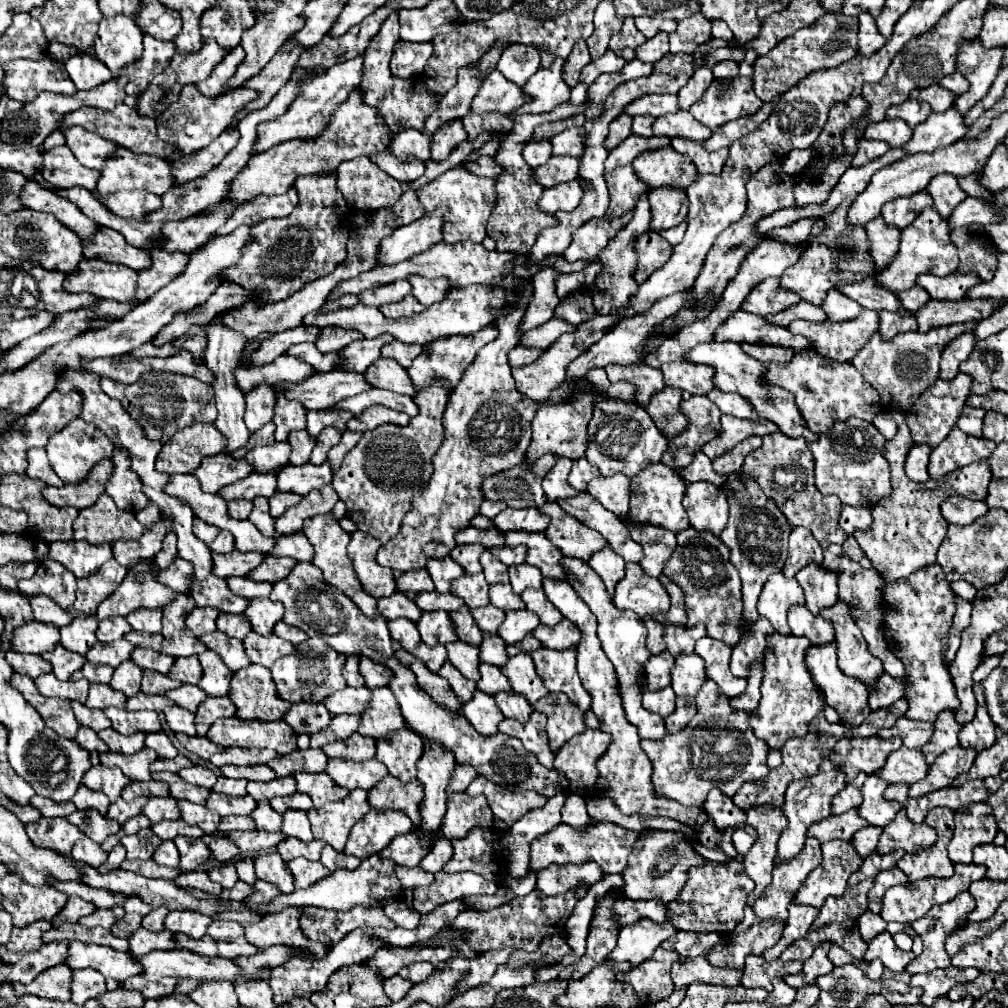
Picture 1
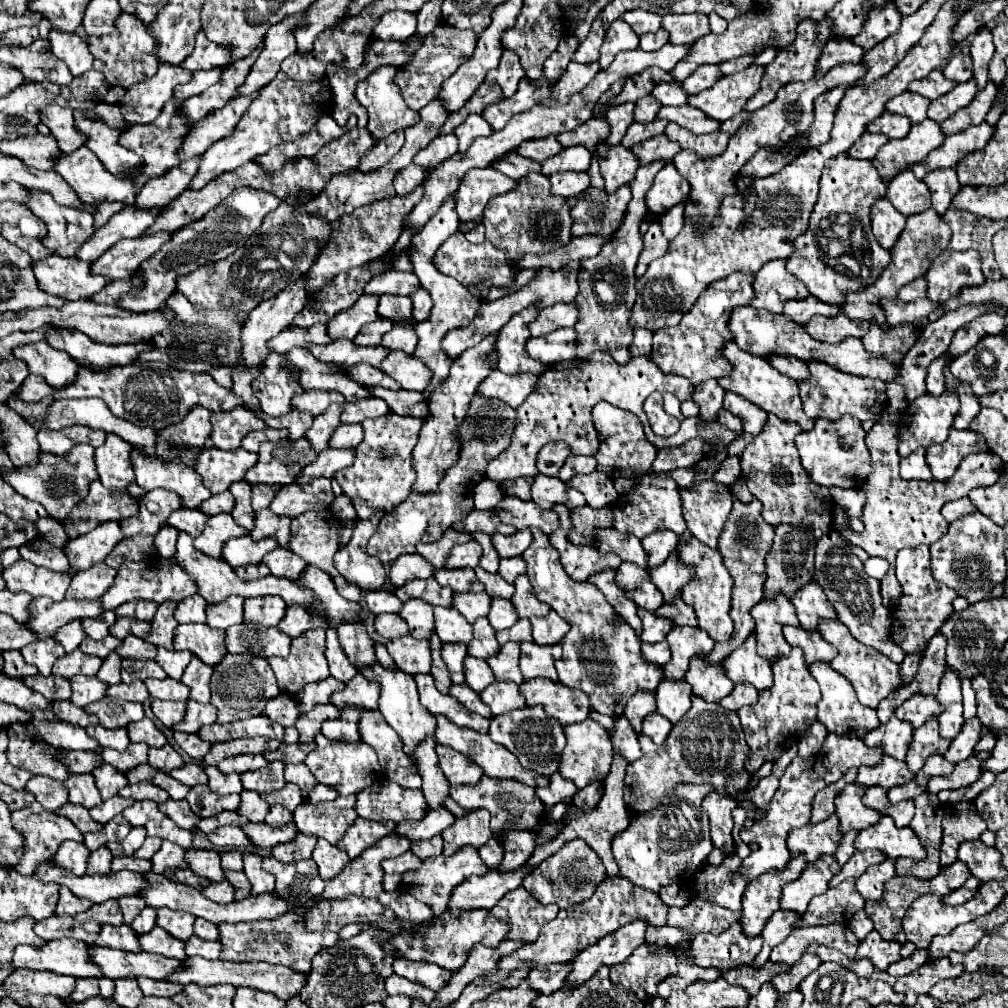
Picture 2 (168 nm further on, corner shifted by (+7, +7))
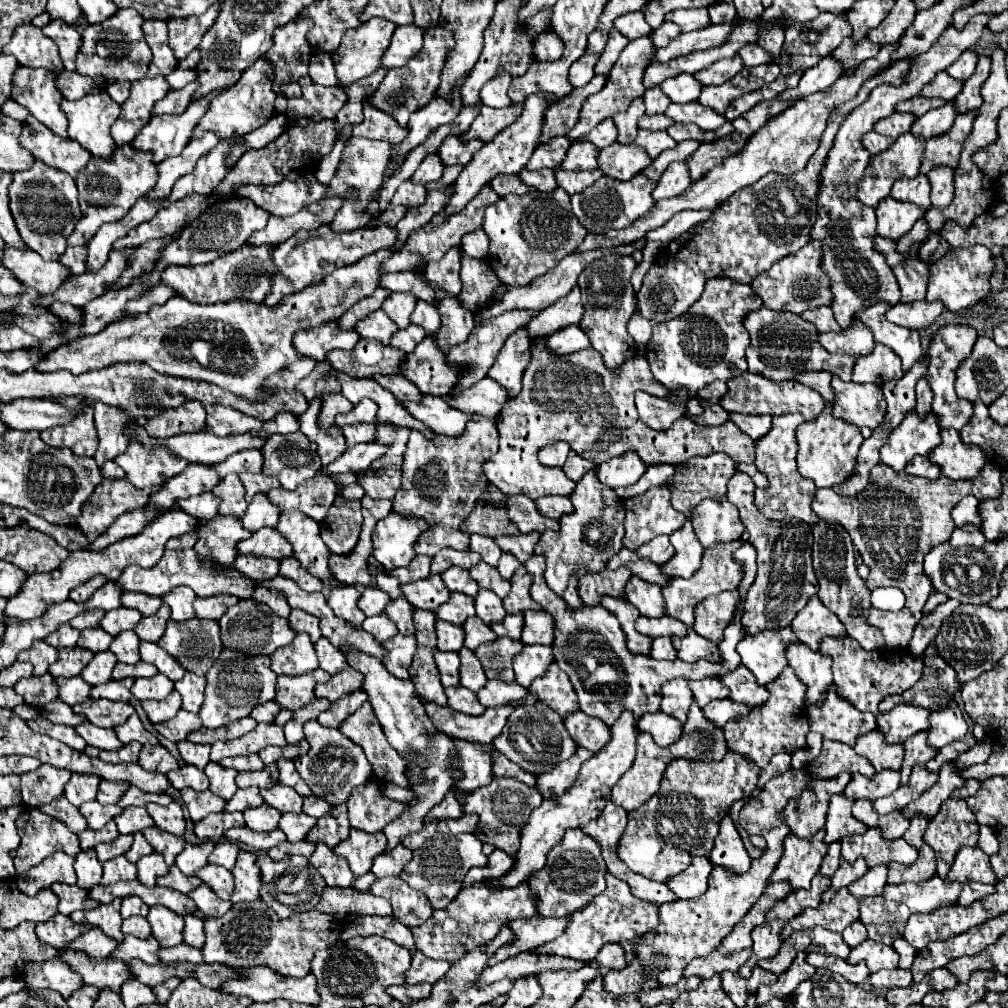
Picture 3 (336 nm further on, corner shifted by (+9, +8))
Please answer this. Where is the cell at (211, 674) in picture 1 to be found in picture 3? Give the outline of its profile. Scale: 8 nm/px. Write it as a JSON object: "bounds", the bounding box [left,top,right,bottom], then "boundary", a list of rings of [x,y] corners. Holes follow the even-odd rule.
{"bounds":[175,672,205,712],"boundary":[[[185,672],[185,676],[175,682],[175,688],[179,690],[179,694],[183,698],[183,706],[181,708],[187,710],[187,712],[199,712],[199,708],[203,704],[205,678],[203,676],[195,676],[193,672]]]}

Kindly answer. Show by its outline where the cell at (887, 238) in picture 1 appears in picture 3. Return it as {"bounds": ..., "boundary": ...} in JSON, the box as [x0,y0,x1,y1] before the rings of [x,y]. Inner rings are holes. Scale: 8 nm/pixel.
{"bounds":[875,198,927,240],"boundary":[[[887,198],[875,210],[875,214],[877,214],[877,234],[887,236],[891,240],[899,240],[903,234],[907,234],[913,228],[913,224],[925,212],[927,212],[925,208],[919,208],[915,204]]]}

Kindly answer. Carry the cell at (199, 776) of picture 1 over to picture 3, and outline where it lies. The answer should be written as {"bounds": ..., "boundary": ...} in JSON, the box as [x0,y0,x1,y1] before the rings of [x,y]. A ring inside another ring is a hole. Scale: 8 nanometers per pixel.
{"bounds":[167,766,207,790],"boundary":[[[181,766],[173,772],[167,772],[167,780],[173,788],[181,790],[181,788],[193,788],[193,790],[207,790],[207,776],[203,770],[195,768],[195,766]]]}

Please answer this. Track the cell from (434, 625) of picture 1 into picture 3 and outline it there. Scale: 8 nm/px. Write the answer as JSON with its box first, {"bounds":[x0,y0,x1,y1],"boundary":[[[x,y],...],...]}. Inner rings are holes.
{"bounds":[385,598,415,636],"boundary":[[[405,598],[391,600],[391,602],[387,604],[385,616],[387,616],[391,622],[395,622],[397,630],[399,630],[403,636],[413,636],[413,634],[415,634],[415,626],[413,626],[413,606],[407,604]]]}

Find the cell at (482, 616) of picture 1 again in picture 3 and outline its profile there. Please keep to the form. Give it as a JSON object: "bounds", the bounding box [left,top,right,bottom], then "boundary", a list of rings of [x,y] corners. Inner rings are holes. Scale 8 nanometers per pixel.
{"bounds":[433,592,475,626],"boundary":[[[453,592],[449,602],[443,604],[441,608],[437,608],[433,614],[435,614],[437,620],[445,620],[445,622],[461,626],[463,620],[467,620],[469,616],[475,616],[473,598],[471,596],[463,596],[459,592]]]}

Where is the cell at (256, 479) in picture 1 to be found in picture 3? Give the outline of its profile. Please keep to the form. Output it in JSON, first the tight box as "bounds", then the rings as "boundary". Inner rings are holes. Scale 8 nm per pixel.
{"bounds":[261,434,321,490],"boundary":[[[273,434],[261,452],[265,456],[263,474],[275,476],[287,490],[295,490],[321,470],[317,448],[303,434],[301,438],[297,434]]]}

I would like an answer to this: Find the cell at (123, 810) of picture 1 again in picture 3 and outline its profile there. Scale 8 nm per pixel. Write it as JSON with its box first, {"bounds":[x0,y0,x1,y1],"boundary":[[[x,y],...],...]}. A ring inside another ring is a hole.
{"bounds":[79,800,123,828],"boundary":[[[93,800],[93,802],[85,802],[85,804],[81,804],[79,806],[79,812],[85,816],[85,820],[87,820],[87,826],[89,828],[103,828],[109,820],[113,820],[115,816],[119,816],[119,812],[121,812],[123,808],[119,808],[117,804],[115,806],[103,806],[103,804],[99,804],[97,800]]]}

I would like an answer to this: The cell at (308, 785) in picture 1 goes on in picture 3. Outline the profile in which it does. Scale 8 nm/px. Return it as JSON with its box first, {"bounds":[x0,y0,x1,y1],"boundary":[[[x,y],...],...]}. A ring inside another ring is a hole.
{"bounds":[277,760,311,796],"boundary":[[[277,760],[279,766],[279,784],[293,788],[295,792],[299,792],[301,796],[311,796],[311,790],[307,788],[307,784],[303,784],[303,780],[297,776],[295,764],[291,760]]]}

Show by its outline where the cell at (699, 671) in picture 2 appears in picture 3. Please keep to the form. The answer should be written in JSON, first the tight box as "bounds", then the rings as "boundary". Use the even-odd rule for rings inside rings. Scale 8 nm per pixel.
{"bounds":[689,678,727,708],"boundary":[[[707,678],[701,682],[689,682],[693,700],[699,708],[707,706],[711,700],[717,698],[727,698],[727,688],[723,688],[723,684],[717,678]]]}

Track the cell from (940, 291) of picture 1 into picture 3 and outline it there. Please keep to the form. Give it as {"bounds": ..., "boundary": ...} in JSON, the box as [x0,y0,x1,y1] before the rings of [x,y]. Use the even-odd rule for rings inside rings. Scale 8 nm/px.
{"bounds":[927,244,995,312],"boundary":[[[975,244],[971,248],[955,248],[955,250],[947,252],[939,262],[931,264],[927,302],[941,300],[945,304],[945,308],[951,312],[961,312],[961,310],[973,308],[975,304],[979,304],[983,298],[987,298],[991,294],[989,278],[991,278],[993,270],[995,270],[995,262],[993,262],[991,252],[985,246]]]}

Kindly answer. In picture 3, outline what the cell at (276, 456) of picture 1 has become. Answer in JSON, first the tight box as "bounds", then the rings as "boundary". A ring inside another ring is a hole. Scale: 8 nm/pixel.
{"bounds":[263,412,299,436],"boundary":[[[279,412],[271,422],[267,422],[263,426],[263,434],[269,436],[269,434],[291,434],[291,432],[297,432],[299,430],[299,420],[295,418],[295,414],[291,412]]]}

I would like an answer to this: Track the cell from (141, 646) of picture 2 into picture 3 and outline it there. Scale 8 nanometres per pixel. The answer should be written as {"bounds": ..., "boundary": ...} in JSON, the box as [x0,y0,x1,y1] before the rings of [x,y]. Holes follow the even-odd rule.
{"bounds":[109,630,139,664],"boundary":[[[125,630],[125,632],[119,632],[109,650],[117,656],[119,662],[125,662],[125,664],[135,664],[139,662],[139,638],[133,630]]]}

